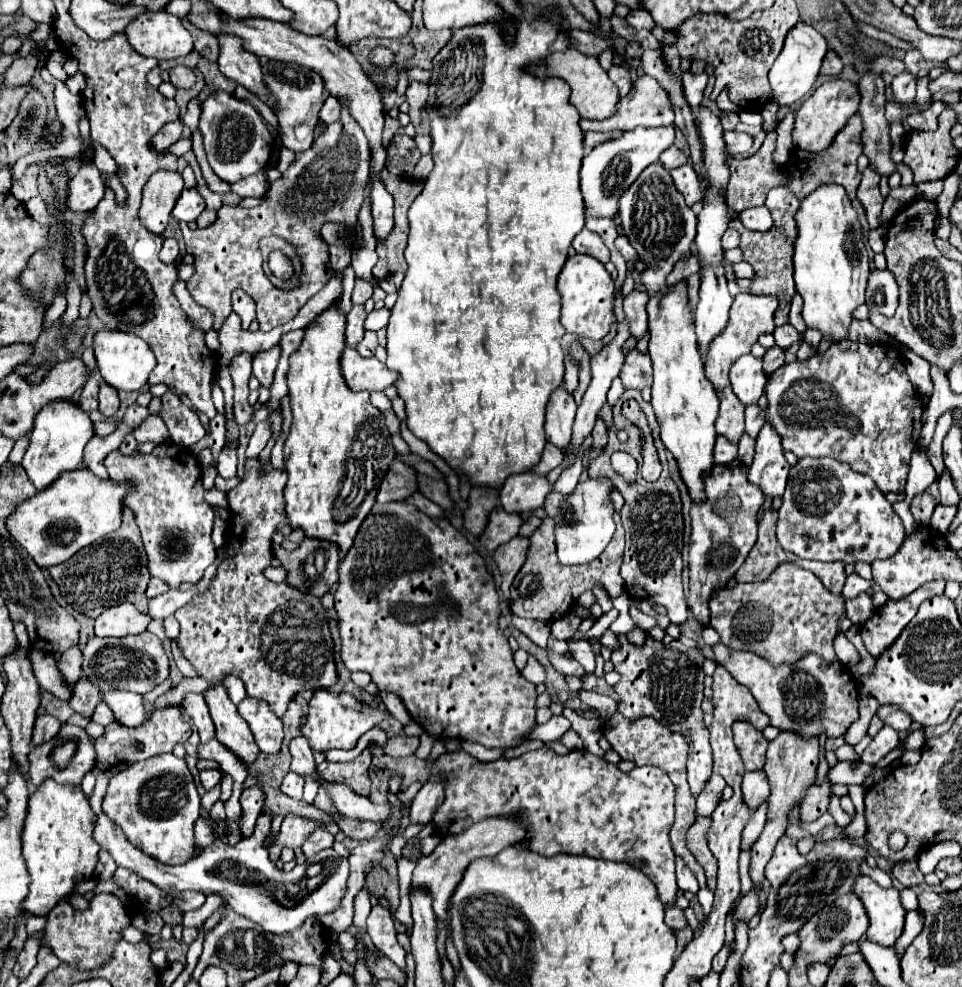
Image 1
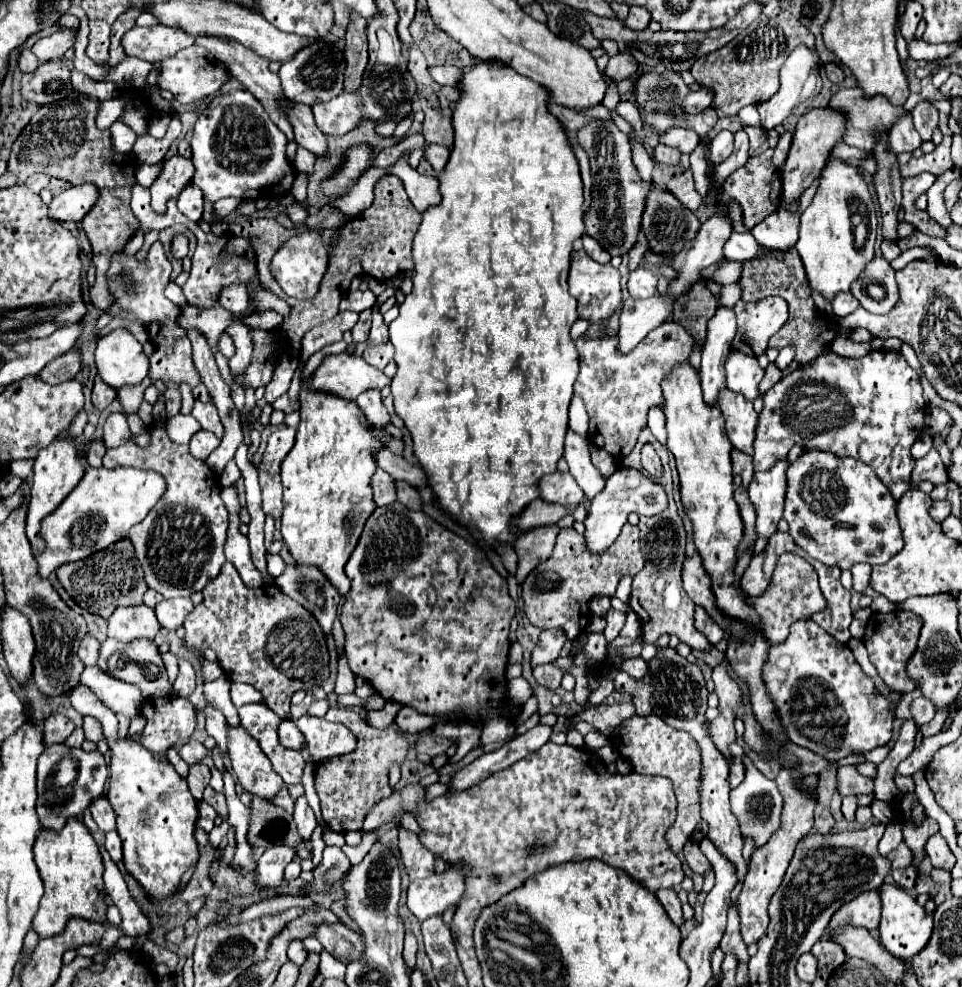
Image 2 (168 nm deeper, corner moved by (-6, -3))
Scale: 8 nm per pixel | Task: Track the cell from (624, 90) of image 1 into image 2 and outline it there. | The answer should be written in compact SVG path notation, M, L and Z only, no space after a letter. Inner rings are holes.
M619 101L617 113L631 123L631 127L635 129L635 133L637 133L637 135L641 137L641 141L643 141L643 139L645 139L645 135L643 135L643 121L641 121L641 115L639 115L639 111L637 111L637 107L635 107L635 101Z

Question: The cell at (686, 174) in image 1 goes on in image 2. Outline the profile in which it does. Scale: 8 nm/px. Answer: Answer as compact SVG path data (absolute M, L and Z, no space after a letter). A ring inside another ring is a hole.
M685 169L683 173L679 175L673 175L667 183L667 189L685 205L689 207L691 211L697 211L699 205L701 205L701 195L697 193L695 185L693 185L693 175L691 175L691 169Z

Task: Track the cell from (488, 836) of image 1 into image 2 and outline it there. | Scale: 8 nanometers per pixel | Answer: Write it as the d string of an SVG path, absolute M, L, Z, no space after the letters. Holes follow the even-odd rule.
M449 865L443 873L413 879L409 885L407 907L419 921L425 921L429 917L443 915L447 907L457 905L457 901L461 901L461 893L465 893L465 877L461 877L461 869L453 869L453 865Z

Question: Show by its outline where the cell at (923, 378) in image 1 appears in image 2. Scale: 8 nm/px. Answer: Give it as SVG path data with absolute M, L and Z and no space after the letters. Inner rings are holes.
M903 343L903 349L901 349L901 353L907 357L907 363L917 371L917 373L923 373L923 365L921 365L921 361L917 359L917 355L915 355L915 351L907 345L907 343Z

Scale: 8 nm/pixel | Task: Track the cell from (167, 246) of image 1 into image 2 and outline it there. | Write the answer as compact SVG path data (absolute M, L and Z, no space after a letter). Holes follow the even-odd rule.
M177 235L175 239L173 239L173 243L171 243L171 255L175 257L175 259L183 259L185 255L187 255L187 237L185 235Z

